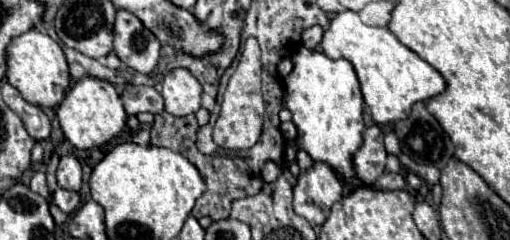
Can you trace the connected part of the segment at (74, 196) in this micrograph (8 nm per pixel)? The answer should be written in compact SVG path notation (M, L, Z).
M57 188L53 192L53 198L51 202L63 210L65 214L73 214L73 210L79 206L79 194L77 192L69 192L69 190L63 190L63 188Z

